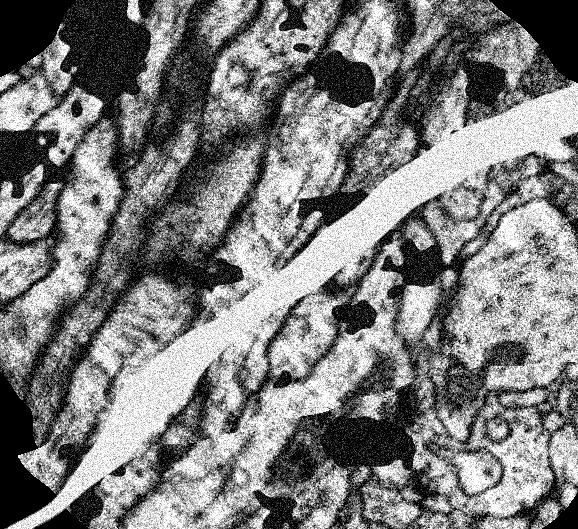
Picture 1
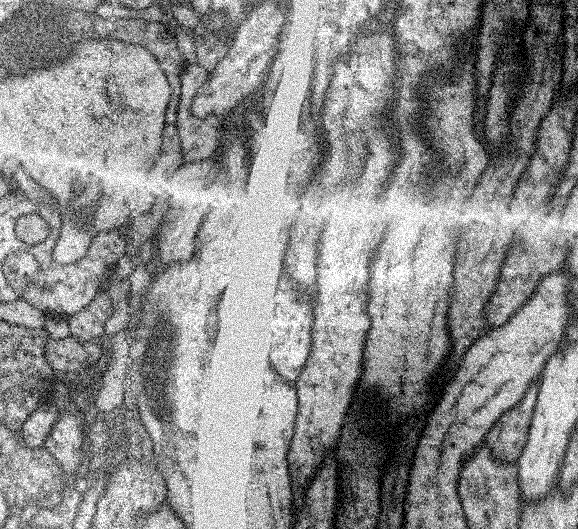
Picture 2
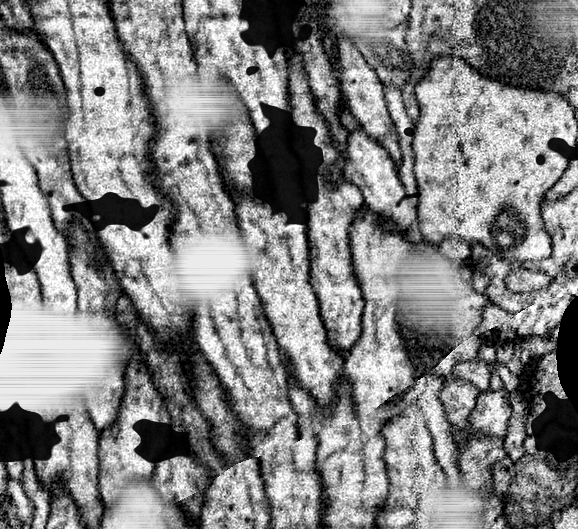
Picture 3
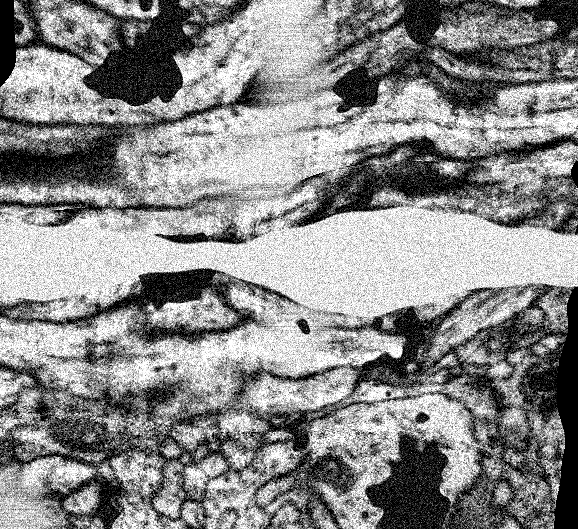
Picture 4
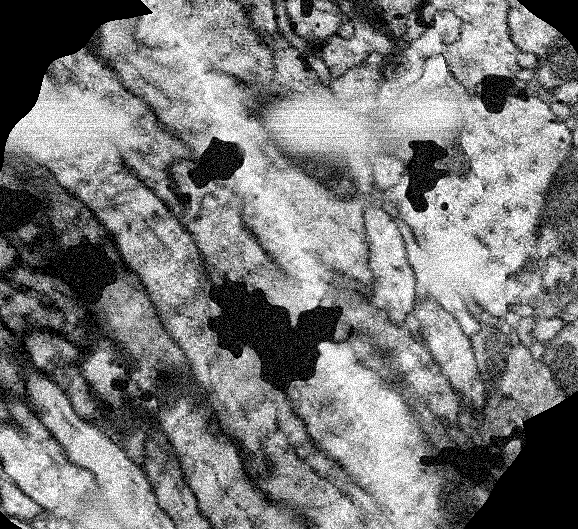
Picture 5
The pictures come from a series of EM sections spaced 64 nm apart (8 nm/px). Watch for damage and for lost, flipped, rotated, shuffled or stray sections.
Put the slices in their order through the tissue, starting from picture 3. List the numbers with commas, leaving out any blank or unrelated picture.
3, 5, 1, 2, 4

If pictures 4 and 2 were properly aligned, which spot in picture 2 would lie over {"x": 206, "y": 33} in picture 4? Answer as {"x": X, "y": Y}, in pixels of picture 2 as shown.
{"x": 530, "y": 387}

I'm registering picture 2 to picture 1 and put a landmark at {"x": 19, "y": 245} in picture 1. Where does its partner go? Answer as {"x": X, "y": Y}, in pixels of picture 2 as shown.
{"x": 502, "y": 455}

